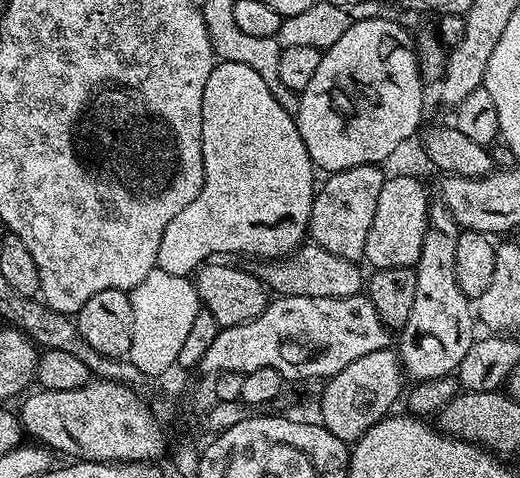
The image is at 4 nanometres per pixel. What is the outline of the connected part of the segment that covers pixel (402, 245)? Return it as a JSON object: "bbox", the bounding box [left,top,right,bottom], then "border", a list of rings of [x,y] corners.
{"bbox":[363,174,430,270],"border":[[[400,174],[397,178],[385,177],[382,193],[378,196],[378,208],[374,211],[374,224],[370,224],[370,236],[366,236],[363,261],[377,270],[415,267],[428,231],[429,205],[430,197],[418,179],[408,174]]]}

